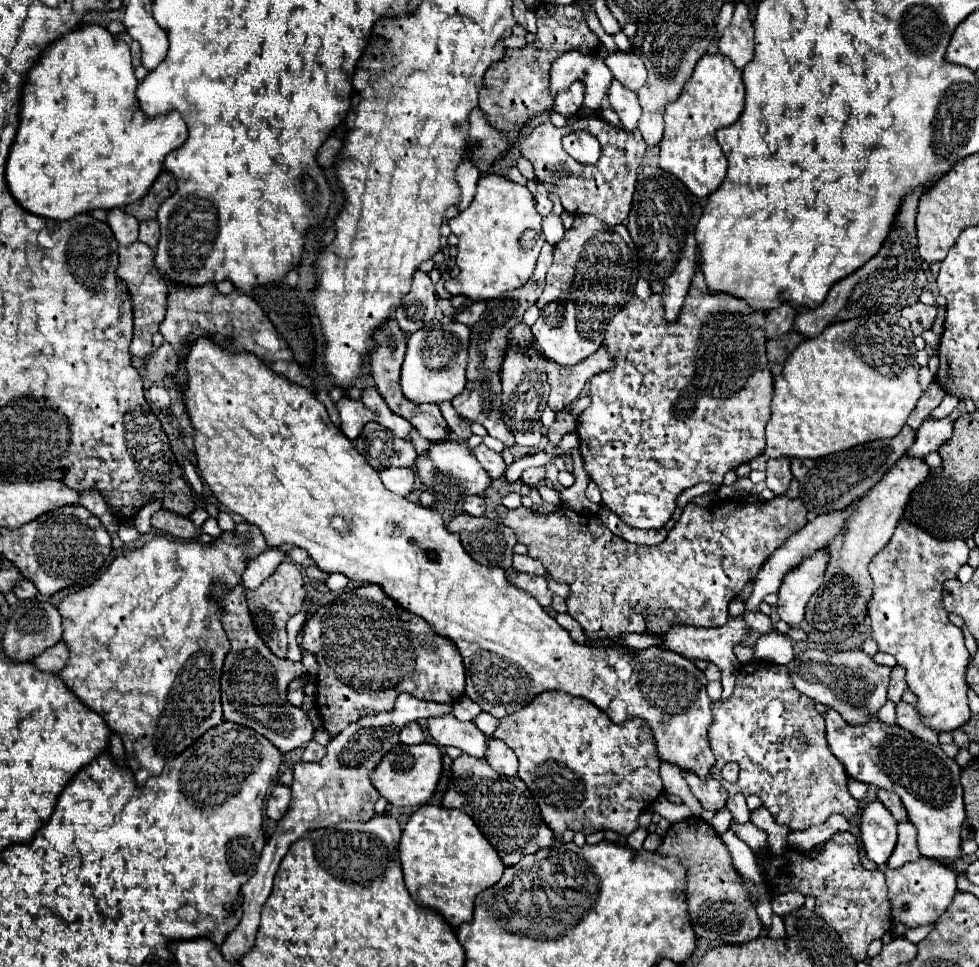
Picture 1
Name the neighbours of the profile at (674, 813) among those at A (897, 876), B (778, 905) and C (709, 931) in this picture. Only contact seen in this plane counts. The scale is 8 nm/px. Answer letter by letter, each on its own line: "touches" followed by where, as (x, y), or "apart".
A: apart
B: apart
C: touches (682, 819)

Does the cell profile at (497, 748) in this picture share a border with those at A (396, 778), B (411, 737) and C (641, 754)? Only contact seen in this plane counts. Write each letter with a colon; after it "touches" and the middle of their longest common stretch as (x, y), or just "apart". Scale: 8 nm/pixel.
A: apart
B: apart
C: touches (511, 748)

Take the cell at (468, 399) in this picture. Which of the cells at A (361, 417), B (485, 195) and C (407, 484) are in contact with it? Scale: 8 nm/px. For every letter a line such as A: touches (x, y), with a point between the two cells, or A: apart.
A: apart
B: touches (524, 282)
C: apart

